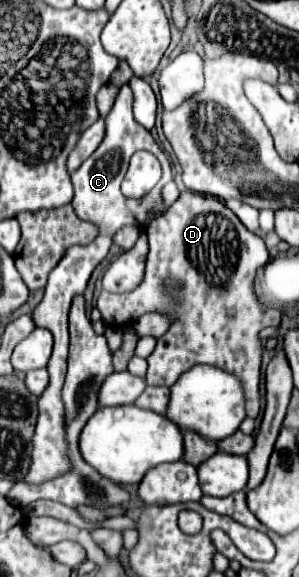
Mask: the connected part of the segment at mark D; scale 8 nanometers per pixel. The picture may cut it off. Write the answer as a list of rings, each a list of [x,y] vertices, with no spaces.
[[[182,191],[180,197],[176,199],[170,209],[158,217],[156,221],[150,223],[152,227],[148,229],[148,245],[150,253],[146,259],[146,275],[144,281],[138,285],[138,289],[124,293],[124,295],[112,295],[112,293],[100,293],[96,307],[102,313],[102,321],[106,325],[120,325],[122,321],[136,321],[142,313],[150,313],[150,309],[170,309],[170,293],[166,289],[166,281],[176,281],[176,289],[180,291],[180,297],[184,303],[180,303],[186,313],[182,313],[182,321],[174,321],[170,325],[170,331],[166,331],[158,343],[156,349],[148,357],[148,373],[146,381],[150,385],[166,385],[172,387],[182,373],[192,369],[198,363],[210,363],[216,365],[237,377],[242,377],[244,389],[246,389],[246,413],[248,417],[258,417],[260,413],[260,365],[262,365],[262,353],[264,345],[259,338],[260,329],[264,327],[278,327],[282,319],[282,311],[278,309],[268,309],[258,303],[254,295],[254,277],[258,267],[268,263],[268,249],[264,241],[250,233],[240,219],[216,197],[210,195],[200,195],[200,193],[190,193]]]

